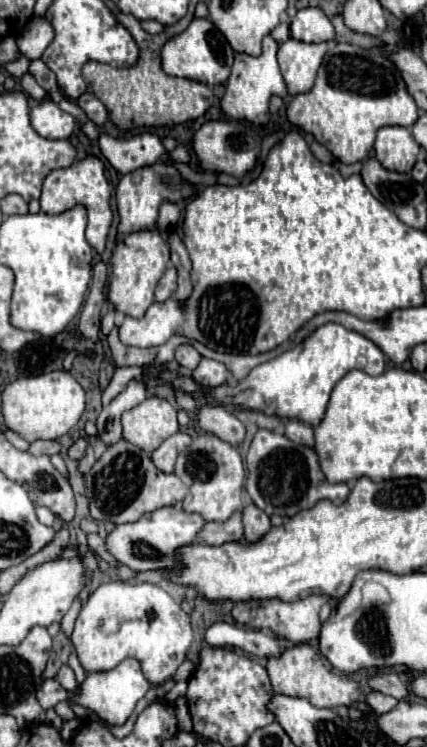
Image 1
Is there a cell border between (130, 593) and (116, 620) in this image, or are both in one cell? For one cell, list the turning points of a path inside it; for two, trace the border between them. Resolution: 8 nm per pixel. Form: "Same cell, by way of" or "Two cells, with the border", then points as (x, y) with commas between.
Same cell, by way of (124, 606)

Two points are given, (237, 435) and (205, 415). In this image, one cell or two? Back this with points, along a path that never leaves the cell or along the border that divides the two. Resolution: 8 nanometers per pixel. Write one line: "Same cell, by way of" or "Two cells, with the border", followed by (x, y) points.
Same cell, by way of (229, 436)

